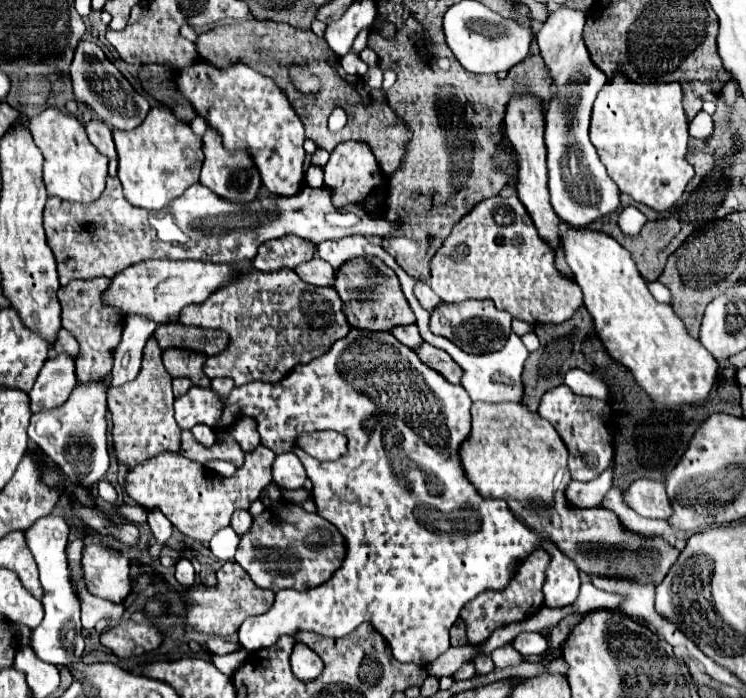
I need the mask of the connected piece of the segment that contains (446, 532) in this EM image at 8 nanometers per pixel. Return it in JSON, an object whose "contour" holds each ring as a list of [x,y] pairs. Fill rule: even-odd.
{"contour":[[[353,328],[343,340],[337,340],[327,354],[309,364],[299,364],[275,384],[249,382],[241,388],[235,386],[229,396],[221,396],[213,392],[213,388],[193,386],[185,396],[175,400],[175,420],[179,428],[205,424],[227,430],[227,426],[233,426],[239,418],[249,416],[257,422],[263,446],[271,448],[275,454],[294,452],[303,462],[307,478],[313,482],[317,514],[333,522],[345,540],[345,560],[331,580],[305,592],[281,590],[269,612],[251,616],[241,624],[239,644],[249,652],[267,648],[283,634],[301,630],[343,638],[359,624],[369,622],[389,642],[399,662],[413,662],[425,668],[450,648],[449,633],[459,610],[485,590],[499,592],[507,588],[521,560],[537,548],[543,548],[551,556],[543,584],[545,604],[549,608],[563,608],[577,600],[581,580],[573,560],[555,544],[521,524],[511,514],[505,500],[483,498],[477,488],[465,480],[459,458],[459,448],[471,432],[471,400],[465,388],[447,382],[435,370],[427,368],[411,348],[397,342],[389,332],[361,332]],[[313,430],[335,430],[343,434],[347,438],[347,454],[335,462],[319,462],[309,456],[296,445],[296,439],[299,434]],[[427,522],[445,522],[445,528],[435,530],[433,524]]]}

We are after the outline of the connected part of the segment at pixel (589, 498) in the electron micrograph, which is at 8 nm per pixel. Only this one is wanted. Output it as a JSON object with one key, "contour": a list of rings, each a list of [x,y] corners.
{"contour":[[[607,468],[599,478],[591,480],[591,482],[575,482],[573,480],[565,492],[565,498],[569,500],[569,506],[573,506],[573,508],[599,506],[611,486],[611,480],[613,480],[613,468]]]}

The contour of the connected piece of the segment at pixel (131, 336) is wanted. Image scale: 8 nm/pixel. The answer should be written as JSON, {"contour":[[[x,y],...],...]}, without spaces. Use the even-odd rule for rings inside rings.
{"contour":[[[127,316],[123,326],[123,340],[115,350],[115,366],[111,370],[111,386],[121,386],[137,378],[143,358],[143,346],[155,332],[157,324],[143,316]]]}

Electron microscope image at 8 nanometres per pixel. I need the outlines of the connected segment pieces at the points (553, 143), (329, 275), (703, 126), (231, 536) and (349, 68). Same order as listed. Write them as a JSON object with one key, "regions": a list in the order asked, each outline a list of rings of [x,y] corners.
{"regions":[[[[559,8],[547,16],[537,30],[537,44],[545,66],[551,72],[551,102],[545,112],[545,144],[549,168],[549,194],[557,218],[571,228],[585,228],[593,220],[619,208],[619,188],[609,178],[591,140],[589,118],[595,96],[605,84],[605,74],[591,62],[583,42],[583,26],[587,12]]],[[[313,258],[313,260],[297,266],[295,272],[301,280],[305,280],[307,284],[313,284],[313,286],[333,286],[333,282],[335,282],[335,270],[331,268],[331,264],[327,264],[321,258]]],[[[699,112],[689,124],[689,134],[693,138],[707,138],[713,132],[713,120],[707,112]]],[[[231,526],[219,530],[211,542],[209,542],[209,550],[215,558],[219,558],[221,562],[229,562],[233,560],[233,554],[237,550],[237,544],[239,544],[239,536],[233,532]]],[[[350,51],[343,57],[340,57],[340,62],[347,74],[363,76],[368,70],[368,66],[363,62],[359,54]]]]}

